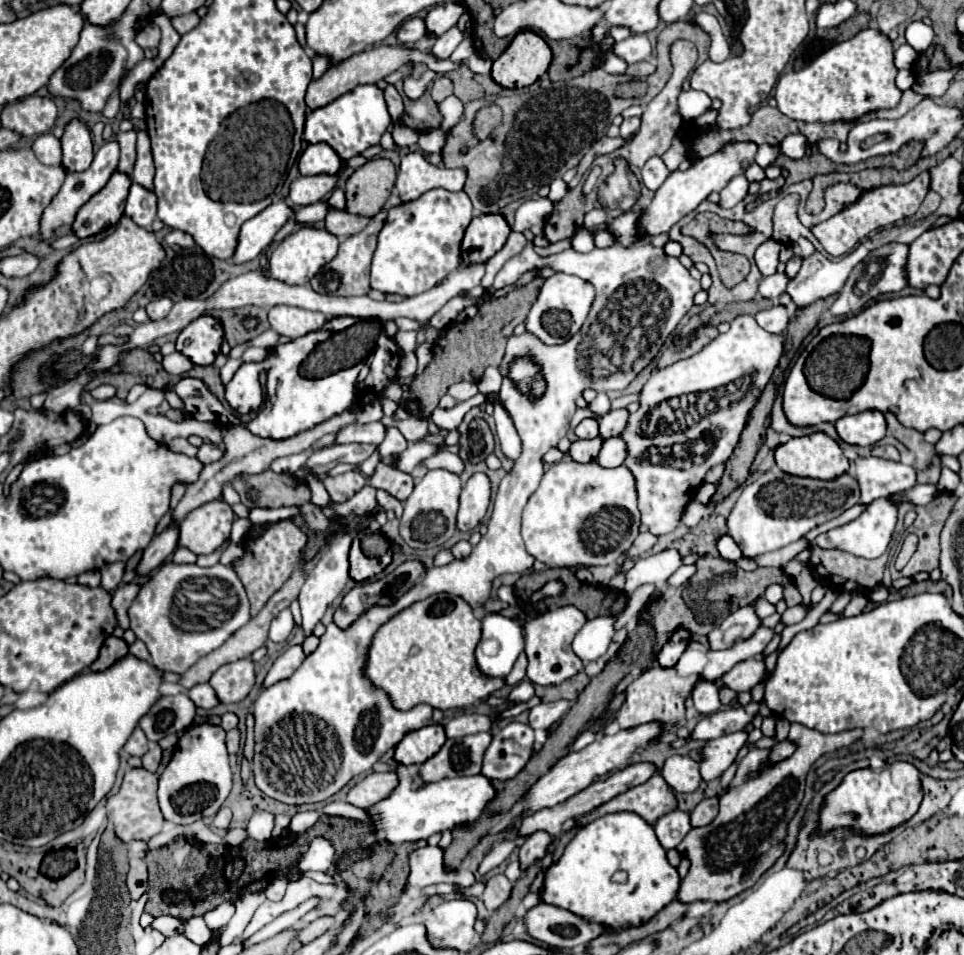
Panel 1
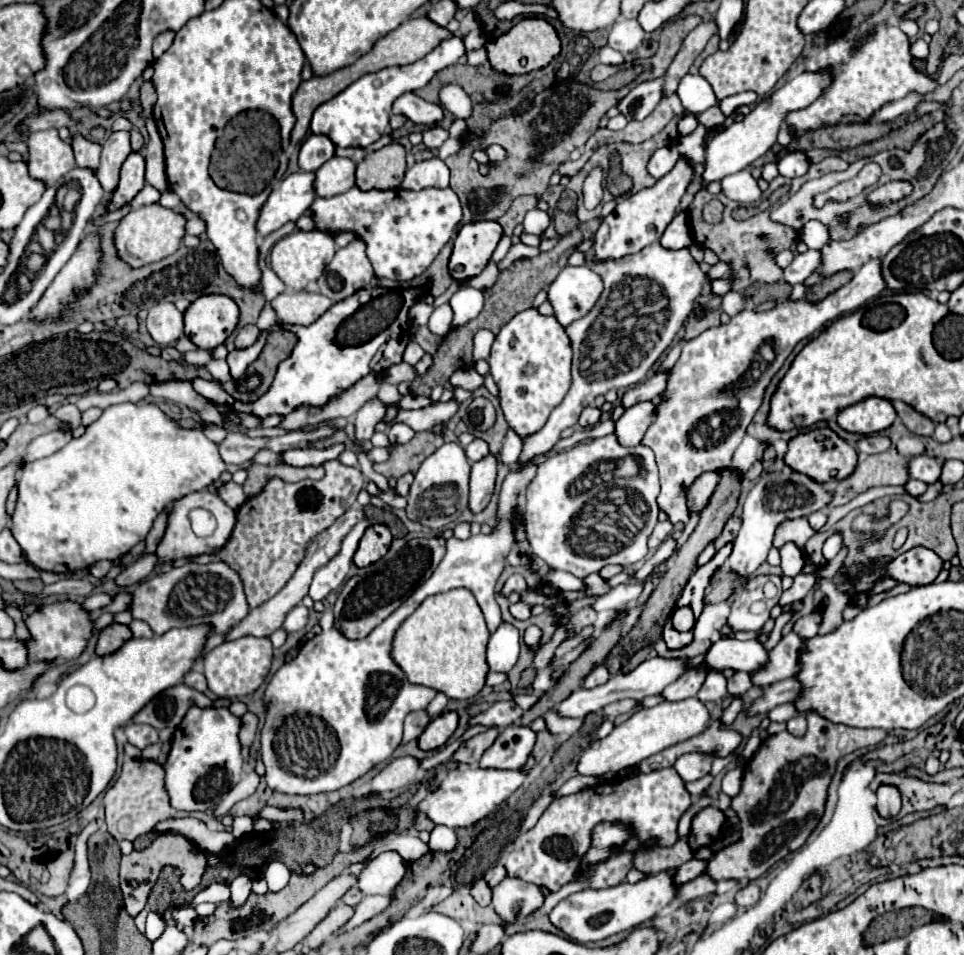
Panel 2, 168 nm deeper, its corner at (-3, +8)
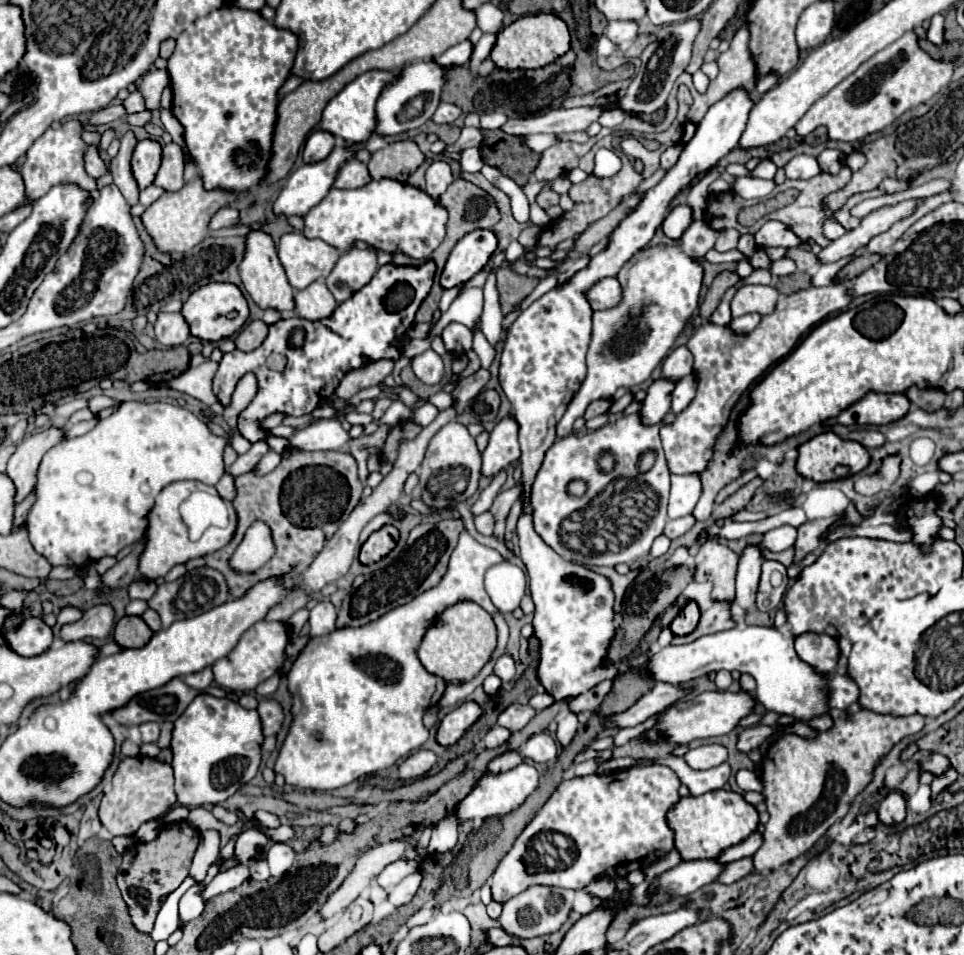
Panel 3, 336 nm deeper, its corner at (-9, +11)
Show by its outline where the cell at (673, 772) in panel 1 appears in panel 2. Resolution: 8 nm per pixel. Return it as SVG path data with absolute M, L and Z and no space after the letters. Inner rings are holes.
M688 753L688 755L682 755L676 759L674 769L682 777L682 781L690 783L690 781L696 781L696 779L704 777L706 773L710 773L710 765L712 765L712 755Z

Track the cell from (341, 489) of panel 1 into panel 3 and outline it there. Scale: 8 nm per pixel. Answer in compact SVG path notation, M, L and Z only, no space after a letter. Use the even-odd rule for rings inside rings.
M286 448L282 452L282 462L272 472L258 476L254 470L250 470L242 476L236 476L234 486L236 486L236 496L232 504L236 506L238 512L238 528L234 538L218 552L186 562L188 570L208 566L222 572L232 598L242 596L246 588L254 586L258 580L264 580L266 576L276 576L276 574L286 576L286 572L304 572L312 564L312 560L320 554L324 544L334 536L338 526L358 506L364 488L358 478L358 466L352 454L334 450L302 452L296 448ZM254 520L264 520L270 526L274 534L276 554L256 572L238 574L230 568L228 560L234 554L234 548L242 542L246 528Z

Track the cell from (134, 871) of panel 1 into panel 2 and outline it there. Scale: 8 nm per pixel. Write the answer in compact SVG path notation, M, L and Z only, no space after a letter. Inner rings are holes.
M160 835L144 851L132 851L132 853L124 855L122 863L120 863L120 889L122 889L122 895L124 895L126 911L130 915L136 915L136 913L140 913L144 909L148 893L150 893L152 885L156 883L158 873L160 873L160 869L164 865L172 865L172 867L180 869L182 885L184 885L184 889L190 891L200 883L208 863L206 863L206 855L192 841L188 841L182 835Z

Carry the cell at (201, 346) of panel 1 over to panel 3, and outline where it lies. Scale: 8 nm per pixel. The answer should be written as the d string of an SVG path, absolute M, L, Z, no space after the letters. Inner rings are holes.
M214 282L194 290L188 300L182 304L180 314L190 326L190 334L204 342L218 342L222 338L234 336L242 324L248 320L248 302L236 284Z

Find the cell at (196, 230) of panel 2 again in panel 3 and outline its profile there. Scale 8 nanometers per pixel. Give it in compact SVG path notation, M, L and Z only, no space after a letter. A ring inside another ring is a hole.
M222 208L214 214L214 218L210 220L210 230L220 230L220 228L230 228L240 220L240 212L236 208Z

